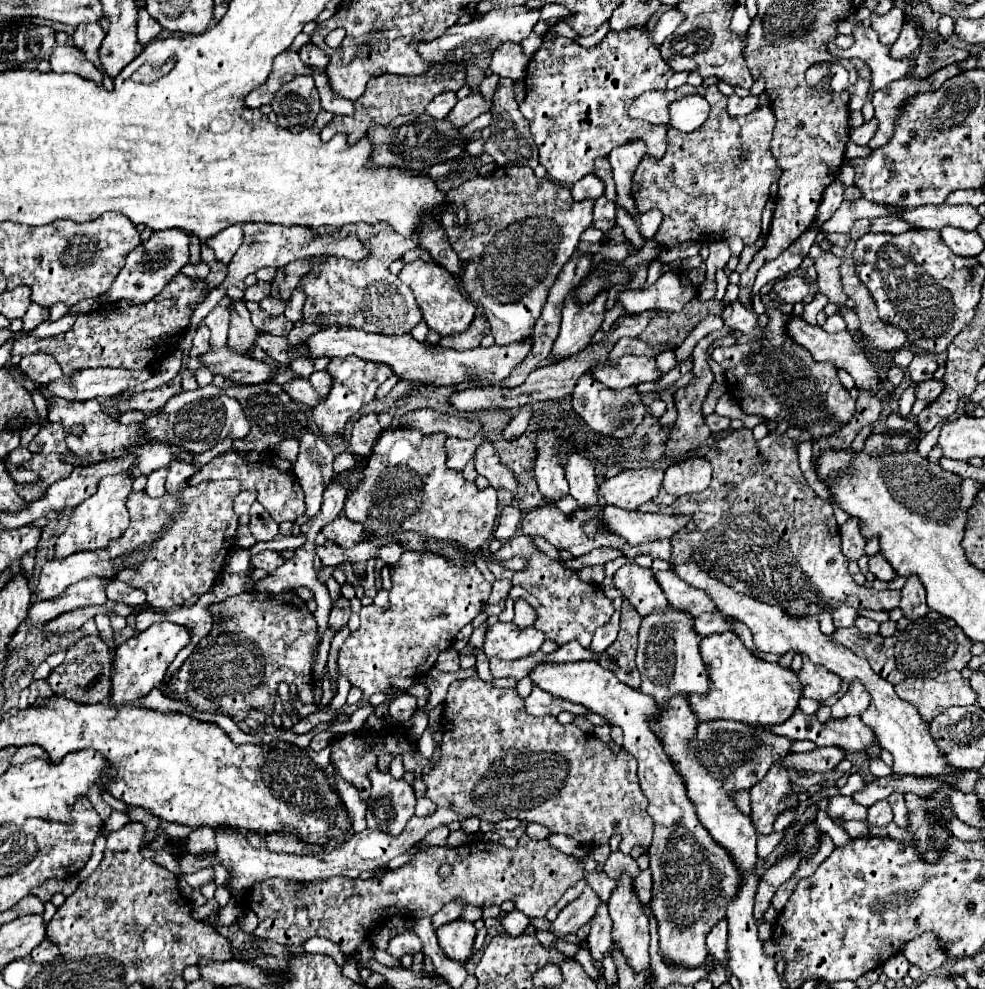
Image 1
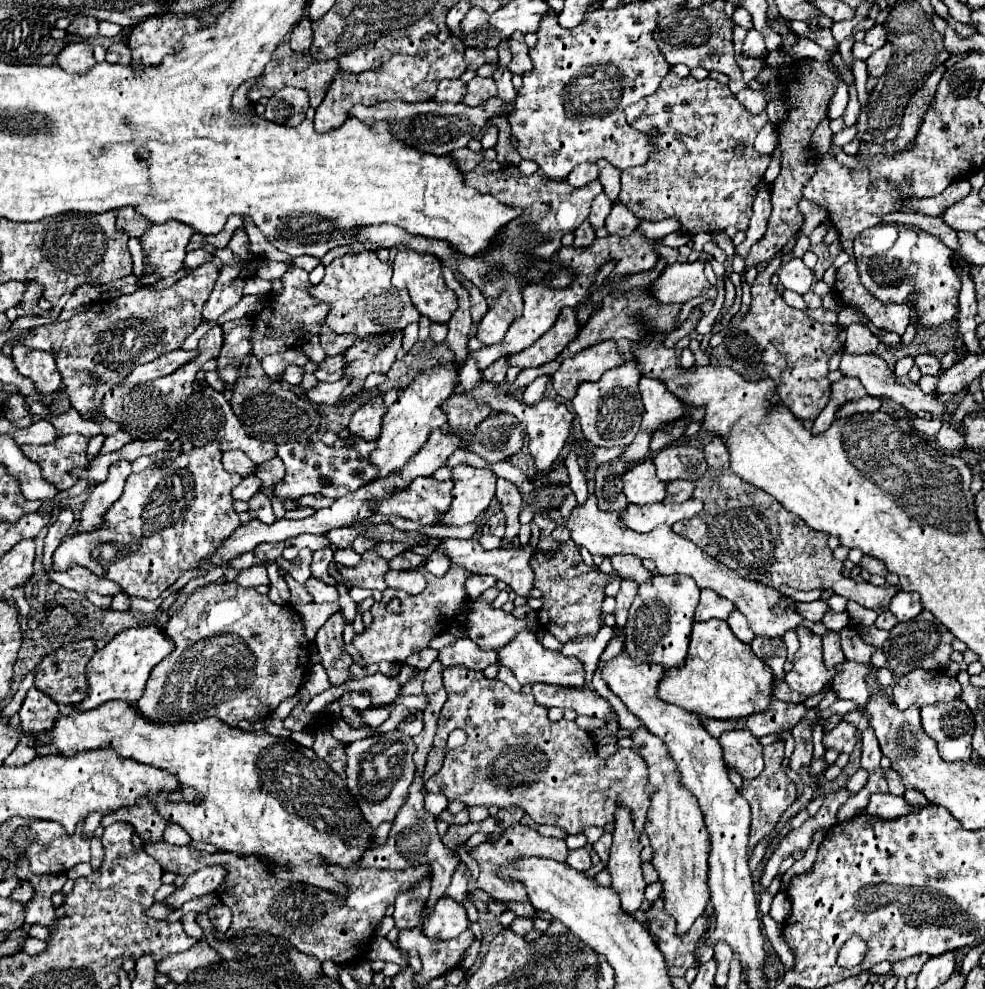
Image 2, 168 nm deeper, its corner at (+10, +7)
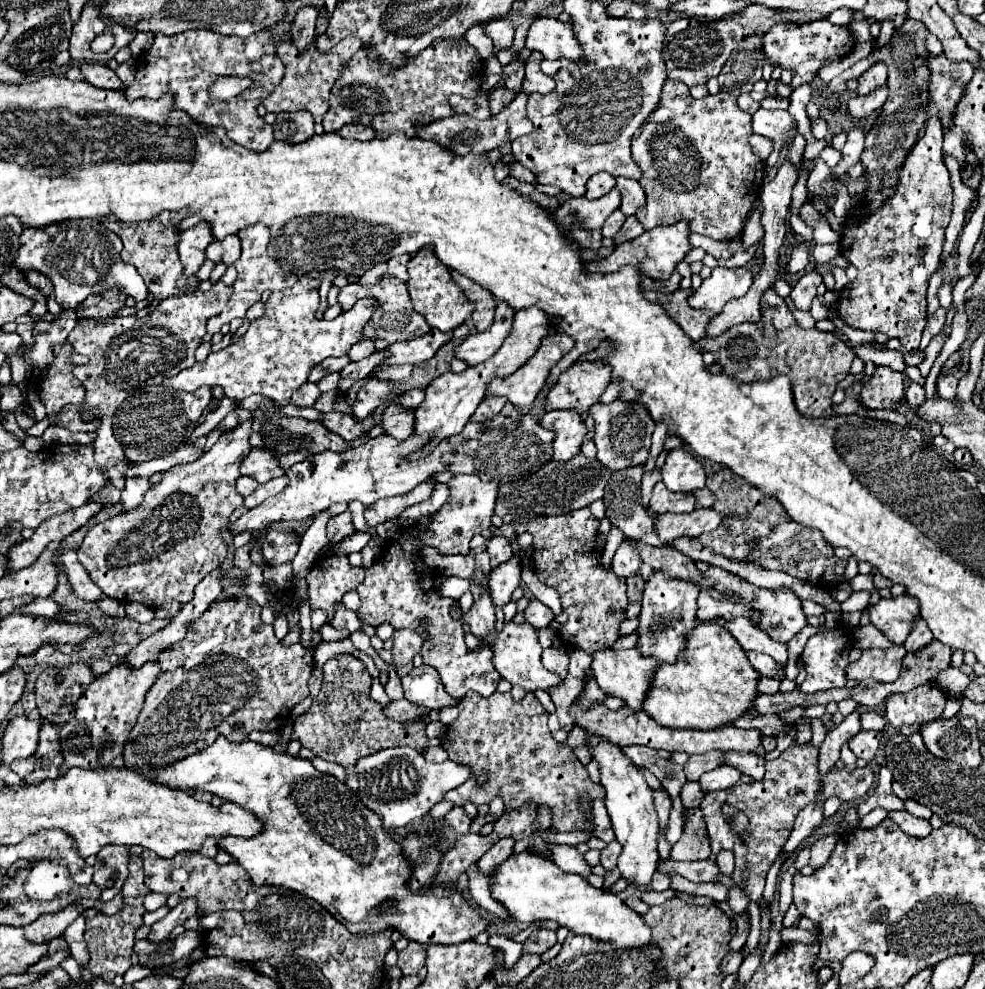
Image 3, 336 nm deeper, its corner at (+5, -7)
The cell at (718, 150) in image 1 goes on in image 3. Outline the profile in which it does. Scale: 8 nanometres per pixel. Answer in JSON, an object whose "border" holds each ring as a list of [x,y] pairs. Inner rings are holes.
{"border":[[[667,79],[659,107],[633,135],[631,143],[633,159],[637,159],[637,165],[643,169],[639,183],[647,195],[647,201],[645,207],[635,213],[635,217],[643,223],[645,231],[659,225],[675,225],[679,221],[687,221],[691,233],[701,233],[715,241],[741,241],[747,215],[757,201],[757,191],[765,175],[763,161],[751,151],[751,133],[751,115],[739,109],[735,95],[721,91],[717,95],[693,99],[685,83]]]}

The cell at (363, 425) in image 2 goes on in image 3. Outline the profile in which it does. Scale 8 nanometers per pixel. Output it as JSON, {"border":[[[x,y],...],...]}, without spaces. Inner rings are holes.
{"border":[[[391,403],[381,415],[381,427],[385,435],[403,441],[413,433],[413,411],[407,411],[401,405]]]}

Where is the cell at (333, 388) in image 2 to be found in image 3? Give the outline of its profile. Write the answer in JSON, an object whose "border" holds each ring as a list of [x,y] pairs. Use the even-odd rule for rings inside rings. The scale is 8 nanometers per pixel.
{"border":[[[367,379],[367,383],[359,389],[355,403],[351,405],[351,415],[357,417],[357,419],[365,419],[385,399],[397,399],[395,389],[387,381]]]}

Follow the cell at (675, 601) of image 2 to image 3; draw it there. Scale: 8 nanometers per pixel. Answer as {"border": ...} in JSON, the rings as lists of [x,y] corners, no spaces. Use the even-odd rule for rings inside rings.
{"border":[[[653,573],[645,583],[643,607],[637,627],[637,649],[645,657],[655,657],[659,663],[675,663],[679,651],[687,645],[687,633],[697,627],[697,595],[699,587],[695,583],[685,583],[681,579],[661,579]]]}

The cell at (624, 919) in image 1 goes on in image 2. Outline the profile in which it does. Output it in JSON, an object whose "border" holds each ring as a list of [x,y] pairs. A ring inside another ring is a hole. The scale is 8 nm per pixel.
{"border":[[[618,805],[614,813],[614,843],[610,849],[610,861],[608,861],[608,871],[612,873],[612,889],[620,893],[622,899],[622,909],[628,913],[634,913],[640,909],[642,899],[644,899],[644,877],[642,877],[642,859],[640,859],[642,843],[640,843],[640,833],[632,825],[632,813],[628,813],[626,807]]]}

